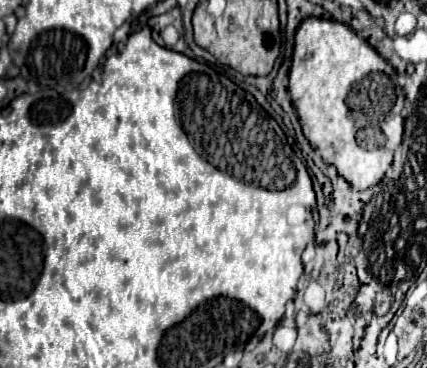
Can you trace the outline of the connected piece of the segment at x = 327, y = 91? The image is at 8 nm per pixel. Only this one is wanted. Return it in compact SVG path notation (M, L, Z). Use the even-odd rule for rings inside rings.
M305 18L299 24L287 90L305 138L319 151L312 160L324 175L333 166L355 190L367 190L383 178L403 136L403 104L397 102L395 76L391 64L347 24L323 18ZM375 142L383 144L369 146Z

